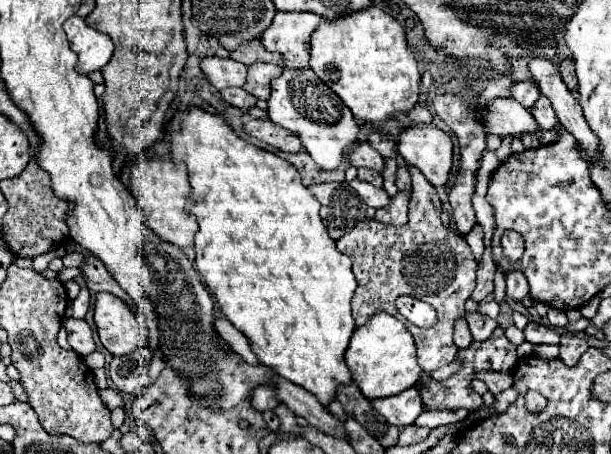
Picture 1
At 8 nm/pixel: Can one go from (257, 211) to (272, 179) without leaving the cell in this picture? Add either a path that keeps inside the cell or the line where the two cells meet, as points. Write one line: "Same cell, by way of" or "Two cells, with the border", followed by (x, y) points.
Same cell, by way of (263, 207)

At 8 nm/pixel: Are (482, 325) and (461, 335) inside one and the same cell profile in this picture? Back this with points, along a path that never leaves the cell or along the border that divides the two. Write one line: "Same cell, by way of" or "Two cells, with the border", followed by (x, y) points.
Two cells, with the border (464, 317), (467, 321), (469, 330), (471, 331), (472, 337), (474, 339)

